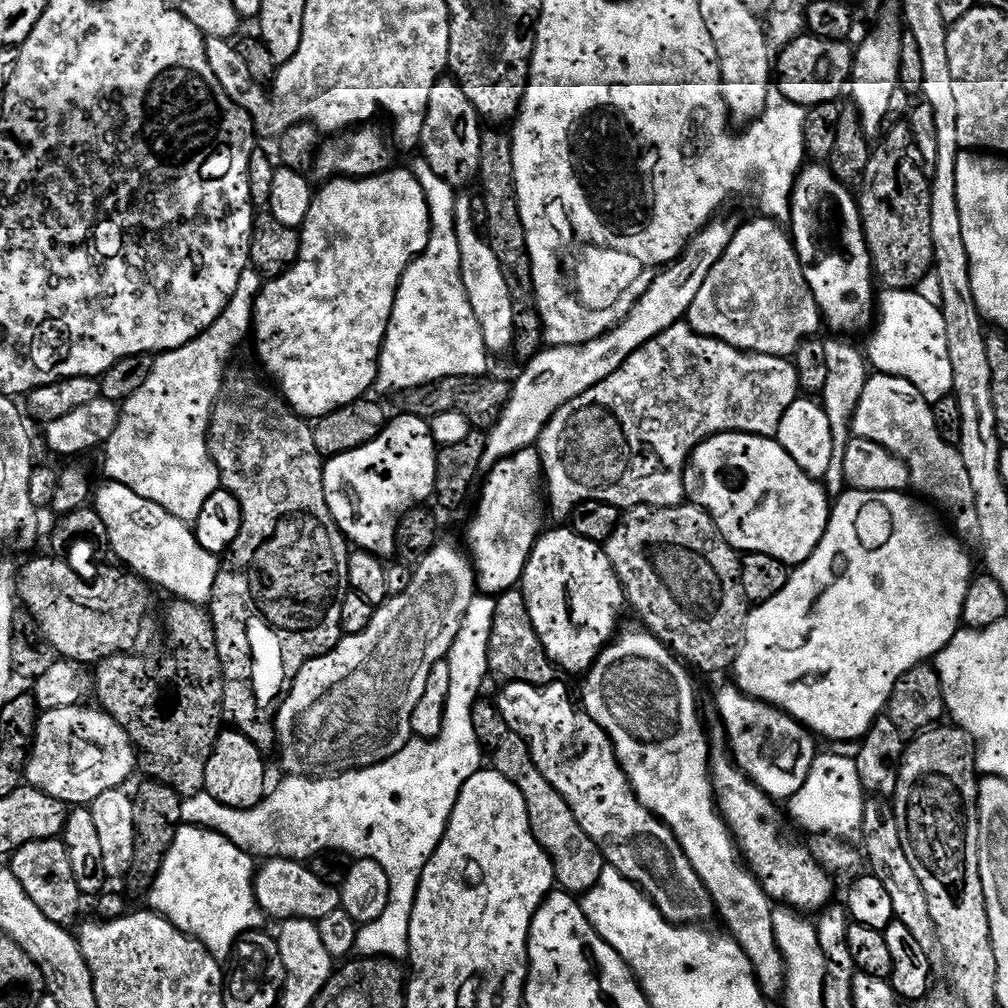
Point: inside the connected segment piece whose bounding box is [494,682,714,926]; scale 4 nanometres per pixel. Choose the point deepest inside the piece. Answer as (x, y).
(575, 755)

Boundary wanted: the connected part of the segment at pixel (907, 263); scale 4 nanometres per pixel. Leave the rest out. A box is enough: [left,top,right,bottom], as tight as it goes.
[858,122,933,290]

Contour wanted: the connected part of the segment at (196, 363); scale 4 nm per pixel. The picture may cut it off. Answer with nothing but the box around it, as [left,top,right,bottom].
[102,266,261,526]

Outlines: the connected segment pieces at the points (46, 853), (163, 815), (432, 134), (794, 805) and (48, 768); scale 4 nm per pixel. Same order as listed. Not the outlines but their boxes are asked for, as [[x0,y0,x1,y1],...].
[[10,839,82,929],[126,778,182,894],[419,78,482,190],[788,764,866,838],[24,704,138,806]]

